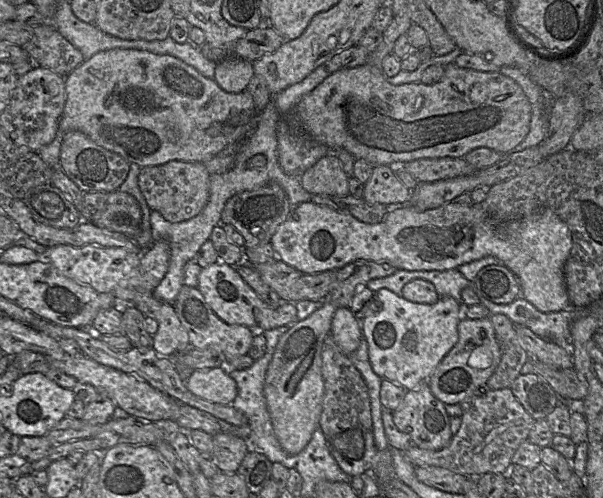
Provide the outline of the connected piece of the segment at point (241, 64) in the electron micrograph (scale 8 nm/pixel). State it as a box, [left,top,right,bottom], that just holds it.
[213,56,253,93]

